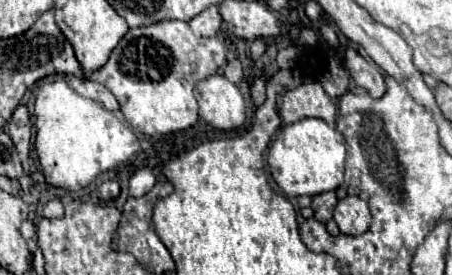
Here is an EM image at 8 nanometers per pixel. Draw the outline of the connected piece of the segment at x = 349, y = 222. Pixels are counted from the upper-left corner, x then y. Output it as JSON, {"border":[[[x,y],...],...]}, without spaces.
{"border":[[[347,195],[345,199],[341,199],[337,203],[333,219],[339,225],[341,233],[361,235],[361,233],[365,233],[369,229],[371,213],[369,213],[369,207],[367,207],[367,203],[363,199]]]}

